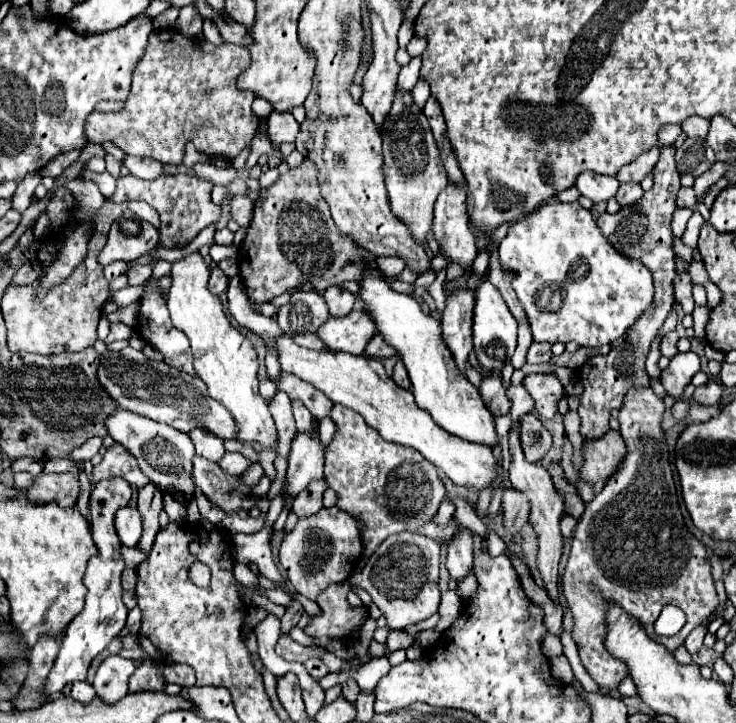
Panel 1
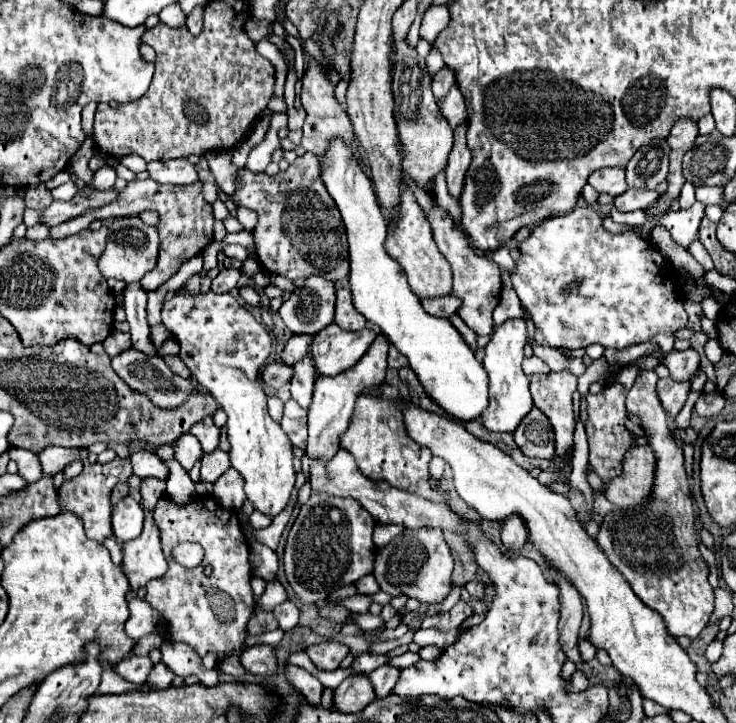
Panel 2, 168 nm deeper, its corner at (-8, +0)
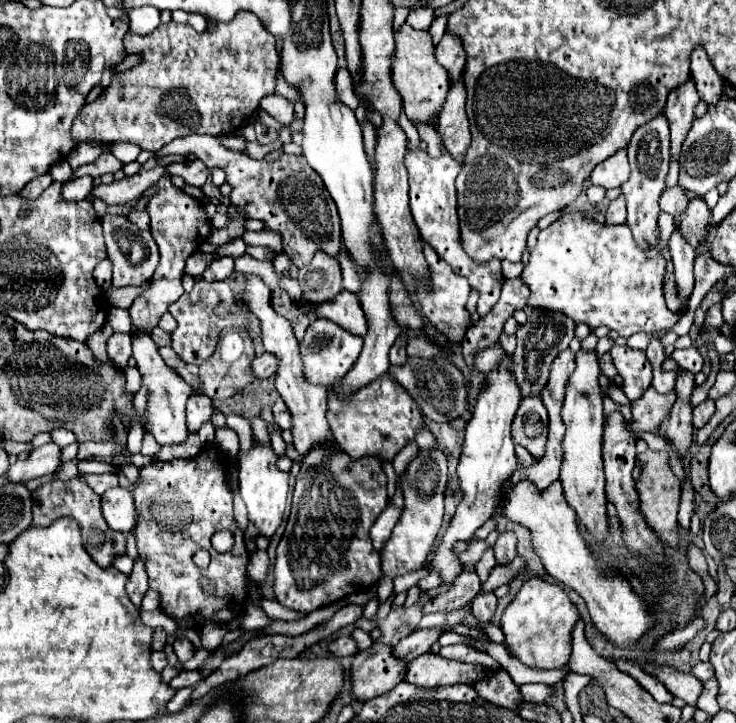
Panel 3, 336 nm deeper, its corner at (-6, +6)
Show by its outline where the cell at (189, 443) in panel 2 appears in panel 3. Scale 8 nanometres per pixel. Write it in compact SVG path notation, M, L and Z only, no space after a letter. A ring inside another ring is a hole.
M136 334L132 336L132 348L134 348L134 360L138 364L138 370L142 374L142 384L148 388L148 404L146 404L146 416L144 426L148 434L156 438L158 444L180 444L188 436L186 428L186 412L184 404L188 396L192 394L190 384L186 384L176 370L172 370L158 354L156 344L148 334Z

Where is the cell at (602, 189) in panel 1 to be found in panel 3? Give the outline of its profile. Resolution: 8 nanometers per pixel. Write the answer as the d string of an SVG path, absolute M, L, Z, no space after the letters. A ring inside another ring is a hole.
M626 148L612 154L608 160L598 164L590 176L592 184L598 184L602 188L620 188L624 180L630 176L630 166L626 158Z

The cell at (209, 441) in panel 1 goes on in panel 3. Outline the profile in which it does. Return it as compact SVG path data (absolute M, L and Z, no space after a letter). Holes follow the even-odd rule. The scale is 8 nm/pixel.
M192 394L186 404L186 426L192 432L198 432L198 428L212 418L212 400L204 394Z

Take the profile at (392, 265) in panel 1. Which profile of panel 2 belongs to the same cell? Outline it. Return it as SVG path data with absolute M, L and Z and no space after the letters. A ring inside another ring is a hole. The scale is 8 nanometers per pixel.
M436 296L436 298L422 298L420 302L422 302L422 306L424 306L430 314L448 318L450 314L454 314L454 312L458 310L458 302L460 302L460 300L454 298L454 296Z

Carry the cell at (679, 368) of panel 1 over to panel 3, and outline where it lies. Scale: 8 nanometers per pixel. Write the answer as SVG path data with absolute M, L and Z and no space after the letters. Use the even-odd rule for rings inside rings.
M652 386L638 400L632 400L630 404L632 420L628 422L628 428L634 440L638 440L640 432L654 432L658 424L670 414L674 402L676 402L674 394L662 396Z

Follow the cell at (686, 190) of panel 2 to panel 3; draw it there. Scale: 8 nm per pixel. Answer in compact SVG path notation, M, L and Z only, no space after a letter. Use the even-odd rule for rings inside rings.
M678 186L674 188L666 188L660 196L660 208L666 214L672 216L680 216L684 212L684 206L688 206L688 198L684 194L684 190L680 190Z

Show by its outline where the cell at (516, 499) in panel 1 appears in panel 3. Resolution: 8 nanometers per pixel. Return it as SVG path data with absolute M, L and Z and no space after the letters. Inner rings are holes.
M502 532L494 544L496 564L508 564L516 556L516 536L512 532Z

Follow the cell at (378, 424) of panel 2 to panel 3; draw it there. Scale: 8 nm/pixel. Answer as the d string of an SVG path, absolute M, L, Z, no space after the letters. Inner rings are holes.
M388 376L388 396L382 392L382 378L356 390L350 398L340 398L334 390L328 390L326 418L336 442L344 452L348 452L352 458L376 454L380 460L392 460L424 424L420 408L392 376Z

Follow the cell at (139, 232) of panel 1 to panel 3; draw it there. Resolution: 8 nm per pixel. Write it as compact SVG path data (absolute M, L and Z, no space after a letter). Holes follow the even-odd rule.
M104 214L102 216L102 228L108 248L108 258L114 264L114 274L110 288L126 288L126 286L140 286L142 282L150 280L156 266L158 266L158 246L148 230L138 230L136 224L132 224L124 216L116 214Z

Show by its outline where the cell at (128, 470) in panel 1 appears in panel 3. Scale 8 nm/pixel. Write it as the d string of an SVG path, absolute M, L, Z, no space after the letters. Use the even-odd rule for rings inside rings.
M72 478L68 482L50 480L48 484L38 486L32 492L32 516L34 516L32 526L46 526L62 516L72 516L74 520L78 520L82 528L82 544L100 568L110 568L116 556L126 554L126 536L120 532L112 532L108 524L104 524L98 496L86 482L80 482L78 478Z

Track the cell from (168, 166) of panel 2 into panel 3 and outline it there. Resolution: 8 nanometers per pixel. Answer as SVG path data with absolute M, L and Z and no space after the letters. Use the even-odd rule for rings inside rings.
M192 160L188 164L170 164L168 170L172 176L180 176L186 184L192 184L196 188L202 188L210 174L210 170L200 160Z

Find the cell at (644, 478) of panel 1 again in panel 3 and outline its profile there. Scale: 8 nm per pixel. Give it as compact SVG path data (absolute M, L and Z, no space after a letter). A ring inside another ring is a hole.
M614 346L610 350L614 358L614 366L618 368L618 374L624 378L624 394L630 400L636 400L642 396L642 392L652 384L652 366L644 352L632 350L628 346Z

